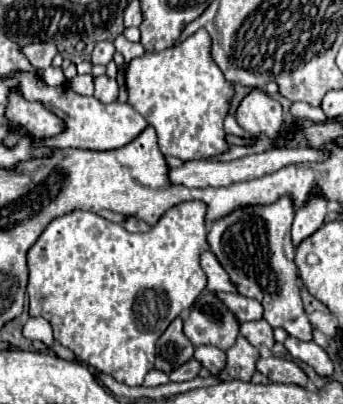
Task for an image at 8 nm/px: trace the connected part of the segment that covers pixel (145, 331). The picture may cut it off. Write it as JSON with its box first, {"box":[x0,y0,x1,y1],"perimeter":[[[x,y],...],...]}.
{"box":[27,201,207,385],"perimeter":[[[185,201],[175,205],[173,209],[169,209],[157,225],[153,225],[153,229],[149,233],[129,233],[123,225],[111,223],[103,217],[99,217],[93,211],[71,211],[67,215],[55,217],[47,229],[41,233],[41,237],[37,239],[37,243],[29,249],[27,253],[27,265],[29,265],[29,285],[27,285],[27,295],[29,295],[29,315],[31,317],[43,317],[51,323],[53,327],[53,335],[55,341],[61,343],[63,347],[69,347],[83,363],[109,373],[113,379],[117,379],[119,383],[125,385],[141,385],[143,377],[147,375],[147,371],[153,369],[153,361],[155,361],[155,343],[157,339],[163,335],[163,331],[169,327],[169,323],[179,317],[181,313],[189,311],[191,305],[195,303],[195,299],[199,297],[199,293],[205,289],[207,285],[207,277],[199,265],[199,255],[207,249],[207,227],[205,227],[205,205],[201,201]]]}

